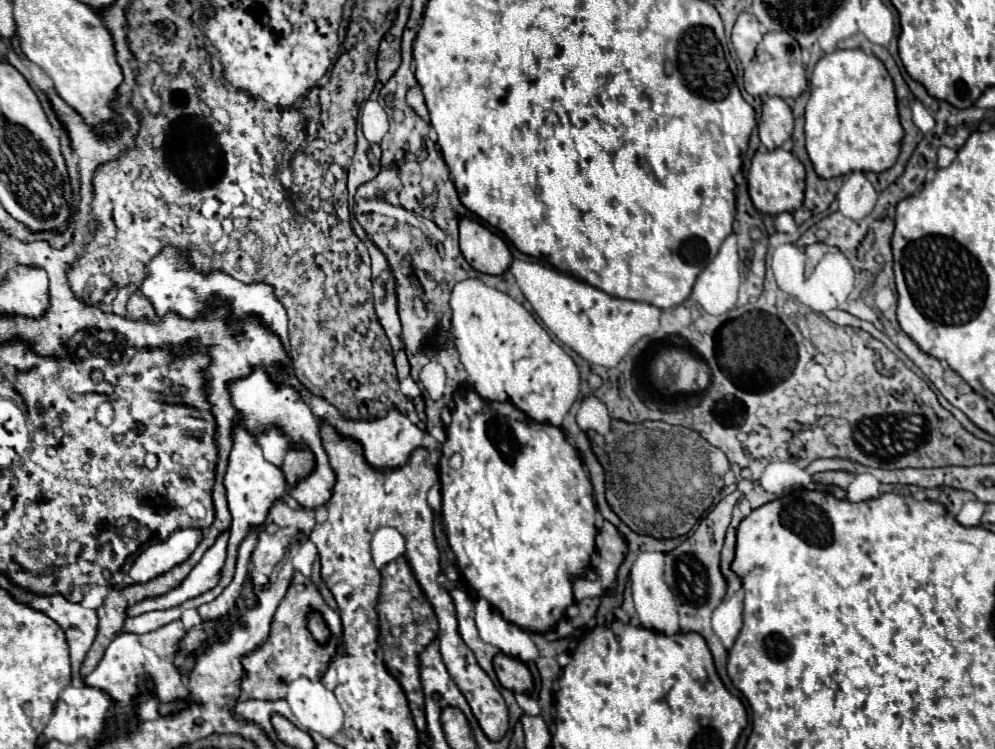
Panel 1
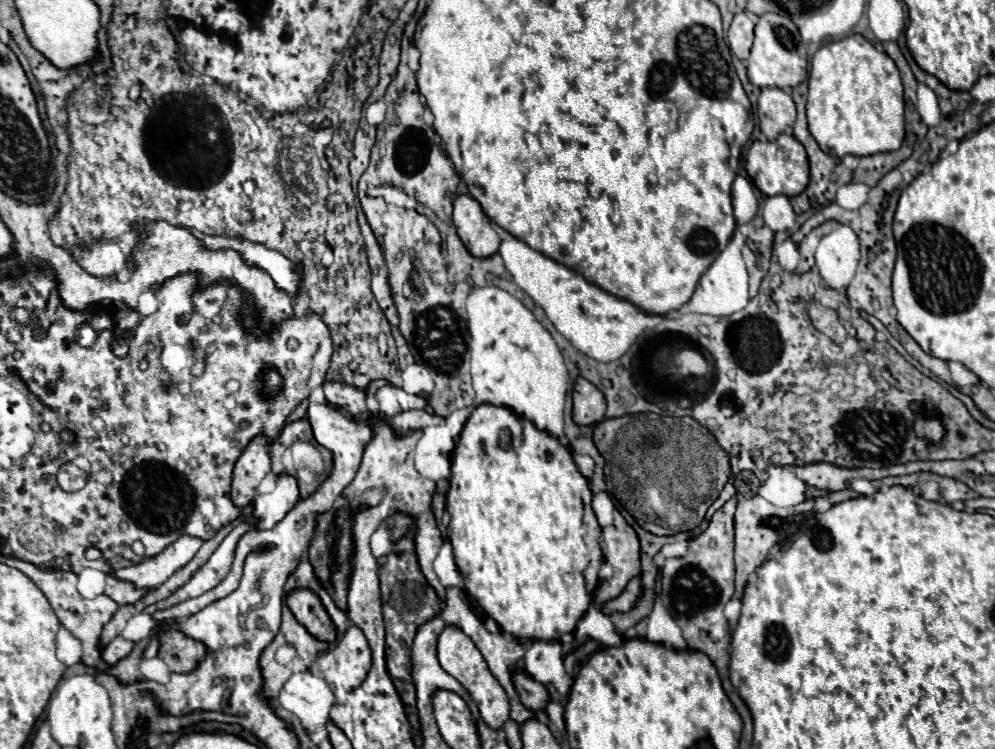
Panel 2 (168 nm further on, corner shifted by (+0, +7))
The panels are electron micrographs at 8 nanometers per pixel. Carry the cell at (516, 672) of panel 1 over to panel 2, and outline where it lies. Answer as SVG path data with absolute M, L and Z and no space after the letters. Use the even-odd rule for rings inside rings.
M513 670L511 672L511 680L513 680L513 686L517 688L517 694L521 698L521 702L537 712L537 710L543 710L547 700L549 700L549 694L547 694L547 688L537 682L535 678L531 678L529 674L525 674L523 670Z

